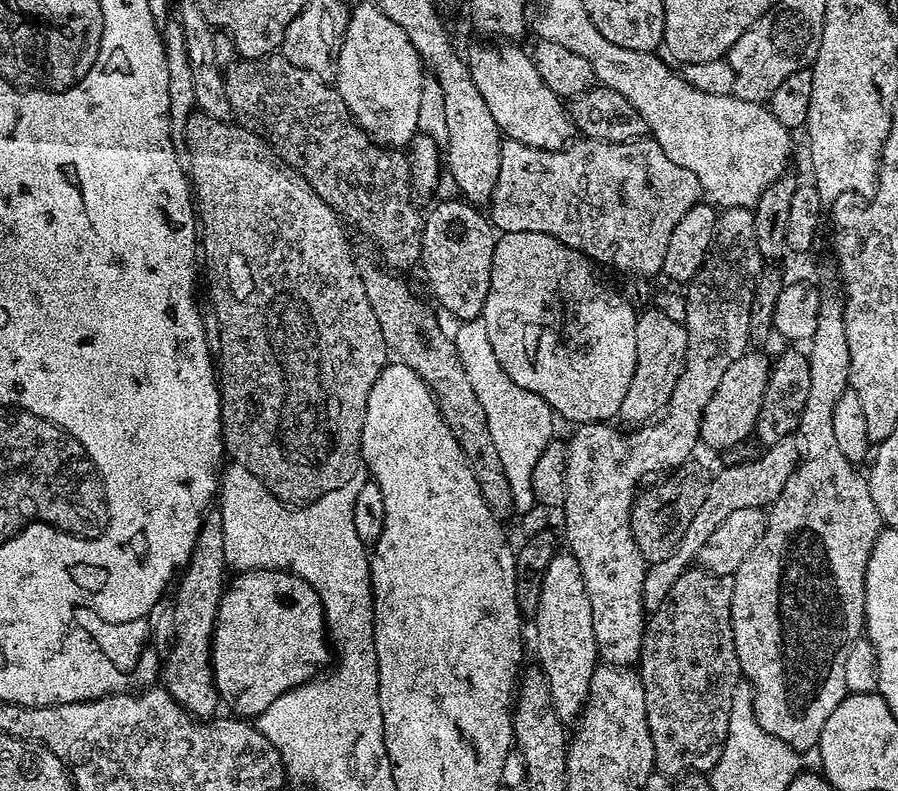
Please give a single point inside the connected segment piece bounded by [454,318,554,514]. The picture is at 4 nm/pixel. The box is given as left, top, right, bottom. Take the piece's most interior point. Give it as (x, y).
(520, 422)

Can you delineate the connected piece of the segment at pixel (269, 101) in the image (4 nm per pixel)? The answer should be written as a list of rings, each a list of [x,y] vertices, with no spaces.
[[[273,54],[231,63],[224,70],[224,85],[235,123],[262,137],[290,167],[298,170],[298,174],[310,182],[318,198],[329,204],[337,216],[349,225],[352,223],[366,239],[373,240],[380,247],[385,260],[383,263],[389,269],[415,269],[419,265],[424,216],[412,201],[414,189],[409,157],[403,151],[389,150],[367,136],[356,125],[346,102],[342,102],[335,87],[327,79],[294,66],[294,62],[290,62],[283,54]]]

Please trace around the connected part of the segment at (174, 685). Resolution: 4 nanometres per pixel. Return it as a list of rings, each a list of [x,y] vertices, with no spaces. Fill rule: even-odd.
[[[212,510],[205,515],[188,563],[183,565],[178,576],[176,601],[172,604],[172,649],[162,660],[164,691],[197,718],[217,715],[218,693],[212,677],[212,631],[216,629],[216,615],[226,587],[224,572],[227,568],[222,546],[222,518],[219,511]]]

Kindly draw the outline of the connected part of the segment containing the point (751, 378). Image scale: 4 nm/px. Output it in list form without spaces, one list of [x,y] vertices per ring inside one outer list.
[[[749,350],[745,352],[726,374],[722,374],[722,382],[718,382],[718,390],[704,411],[700,423],[700,438],[712,448],[732,448],[743,442],[747,436],[753,435],[758,412],[768,386],[770,360],[760,352]]]

